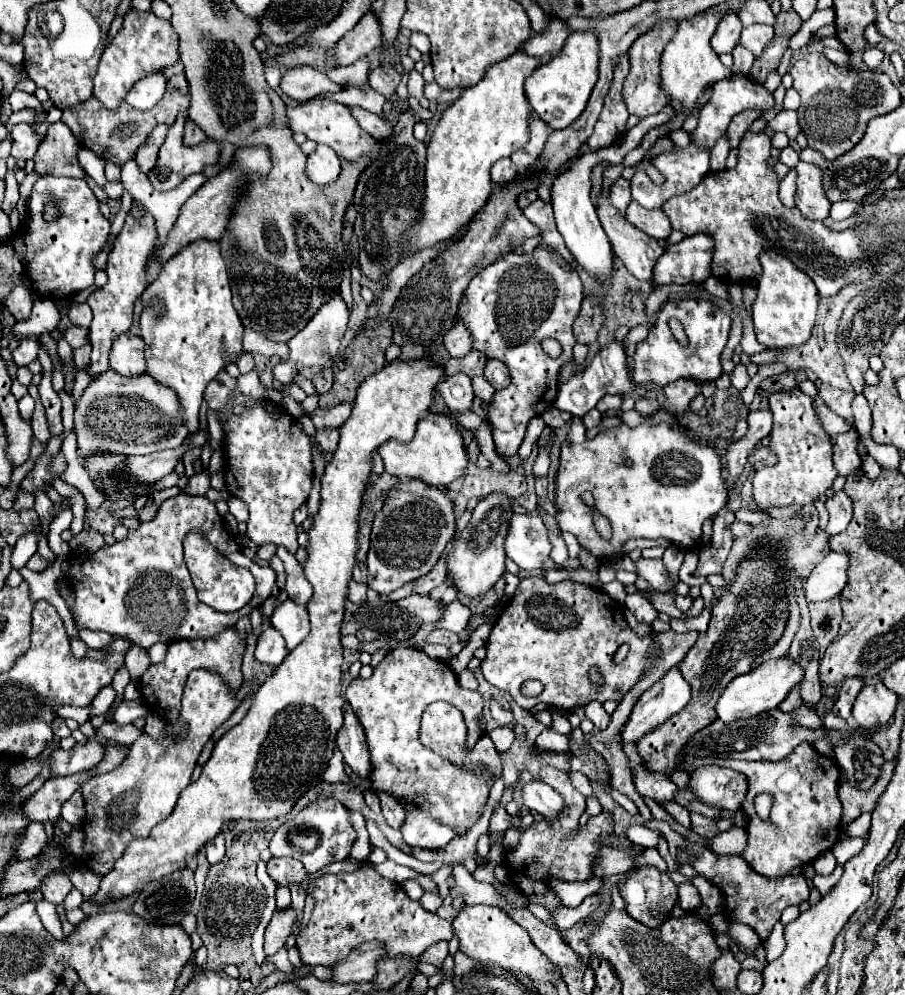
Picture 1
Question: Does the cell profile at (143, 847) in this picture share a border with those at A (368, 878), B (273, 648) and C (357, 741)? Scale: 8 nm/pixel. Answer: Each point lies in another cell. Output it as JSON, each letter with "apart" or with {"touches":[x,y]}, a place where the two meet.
{"A":"apart","B":{"touches":[283,659]},"C":{"touches":[338,730]}}

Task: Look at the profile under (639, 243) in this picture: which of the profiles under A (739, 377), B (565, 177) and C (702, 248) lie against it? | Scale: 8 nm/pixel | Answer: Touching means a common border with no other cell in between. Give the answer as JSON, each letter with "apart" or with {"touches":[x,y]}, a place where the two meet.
{"A":"apart","B":{"touches":[605,232]},"C":{"touches":[656,262]}}

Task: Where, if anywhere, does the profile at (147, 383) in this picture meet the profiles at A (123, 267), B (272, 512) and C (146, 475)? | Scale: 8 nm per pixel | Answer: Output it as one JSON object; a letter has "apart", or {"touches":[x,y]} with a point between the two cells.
{"A":{"touches":[100,373]},"B":"apart","C":{"touches":[157,451]}}

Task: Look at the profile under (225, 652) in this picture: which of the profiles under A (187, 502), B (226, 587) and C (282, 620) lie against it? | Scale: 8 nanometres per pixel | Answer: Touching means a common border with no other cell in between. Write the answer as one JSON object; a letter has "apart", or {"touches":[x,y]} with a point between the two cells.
{"A":{"touches":[201,638]},"B":"apart","C":"apart"}

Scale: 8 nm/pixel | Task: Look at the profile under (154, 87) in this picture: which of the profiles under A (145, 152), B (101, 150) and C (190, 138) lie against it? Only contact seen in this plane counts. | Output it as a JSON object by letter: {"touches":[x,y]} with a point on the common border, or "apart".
{"A":"apart","B":{"touches":[147,109]},"C":"apart"}

